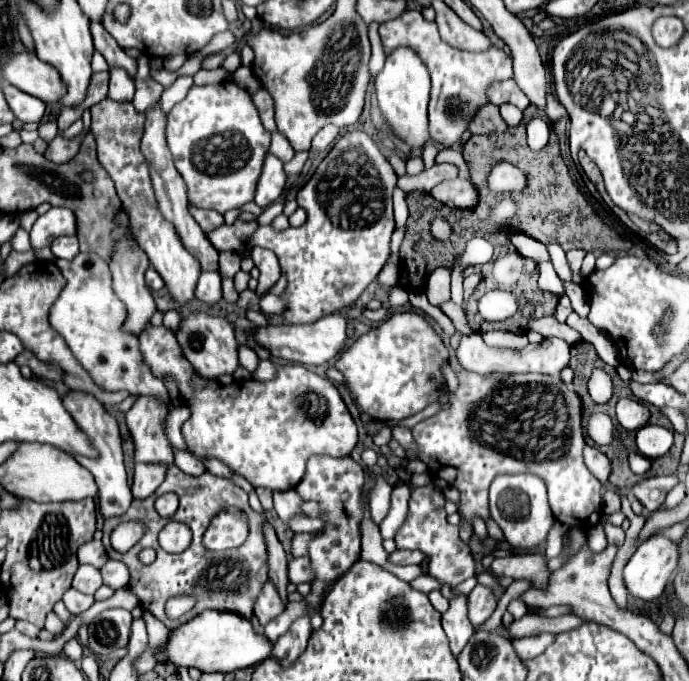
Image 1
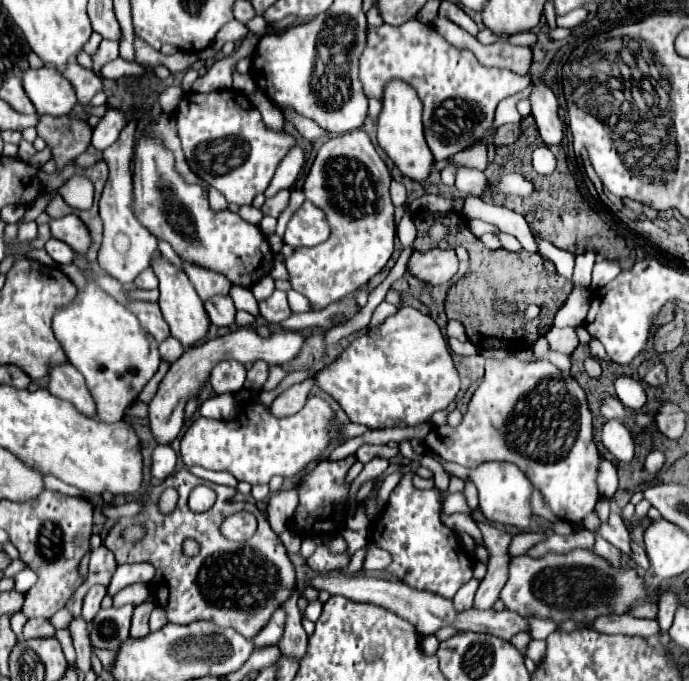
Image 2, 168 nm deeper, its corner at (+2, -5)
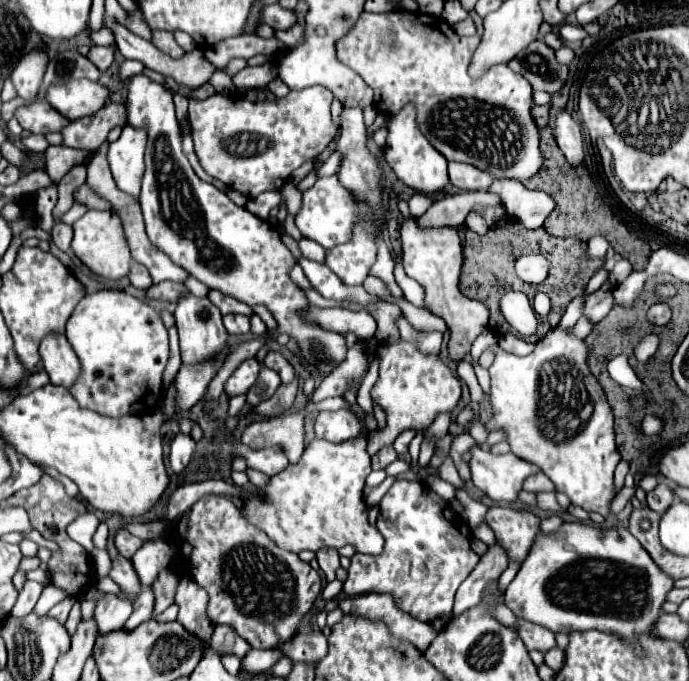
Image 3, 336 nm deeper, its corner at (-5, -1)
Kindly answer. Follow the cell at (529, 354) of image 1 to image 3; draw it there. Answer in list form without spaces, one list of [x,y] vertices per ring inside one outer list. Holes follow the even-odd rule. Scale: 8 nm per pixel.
[[[606,281],[598,291],[590,293],[586,299],[584,299],[584,305],[582,305],[582,315],[594,325],[594,323],[600,323],[612,309],[612,285]]]

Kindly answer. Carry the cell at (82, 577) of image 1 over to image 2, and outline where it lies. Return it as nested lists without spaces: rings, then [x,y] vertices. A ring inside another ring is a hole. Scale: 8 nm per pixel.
[[[93,585],[93,587],[87,591],[87,595],[85,595],[85,599],[83,599],[83,611],[81,611],[81,617],[83,617],[87,623],[91,623],[93,617],[97,615],[97,611],[99,611],[101,601],[103,601],[105,595],[107,595],[107,589],[105,589],[103,585]]]

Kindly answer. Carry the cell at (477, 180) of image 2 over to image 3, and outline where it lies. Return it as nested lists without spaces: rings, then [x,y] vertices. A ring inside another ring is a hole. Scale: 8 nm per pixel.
[[[494,179],[492,185],[490,185],[486,191],[498,195],[500,201],[502,201],[502,205],[506,207],[508,215],[520,219],[520,223],[522,223],[526,229],[538,229],[538,227],[542,227],[542,221],[544,221],[544,219],[552,213],[552,209],[554,209],[554,201],[552,201],[546,193],[542,193],[542,191],[530,191],[530,189],[526,189],[526,187],[524,187],[520,181],[516,181],[516,179]]]

